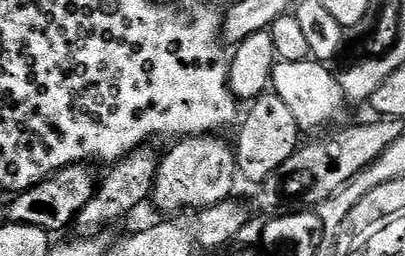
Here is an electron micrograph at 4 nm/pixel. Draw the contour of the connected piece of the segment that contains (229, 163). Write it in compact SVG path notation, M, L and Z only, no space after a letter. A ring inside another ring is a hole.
M197 134L195 138L179 139L161 157L160 167L154 180L150 199L151 205L160 210L176 210L179 206L189 206L189 211L197 212L210 208L233 197L238 171L236 152L231 145L223 142L216 134Z

